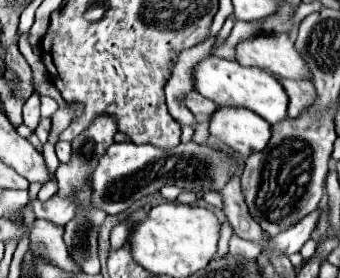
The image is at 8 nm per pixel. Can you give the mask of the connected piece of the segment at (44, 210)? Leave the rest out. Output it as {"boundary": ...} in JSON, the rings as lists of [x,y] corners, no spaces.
{"boundary":[[[54,194],[50,200],[46,202],[40,202],[36,200],[32,204],[32,210],[36,214],[36,218],[42,218],[42,220],[48,220],[56,226],[64,226],[68,220],[74,218],[76,214],[76,204],[70,200],[70,198],[60,198],[58,194]]]}

